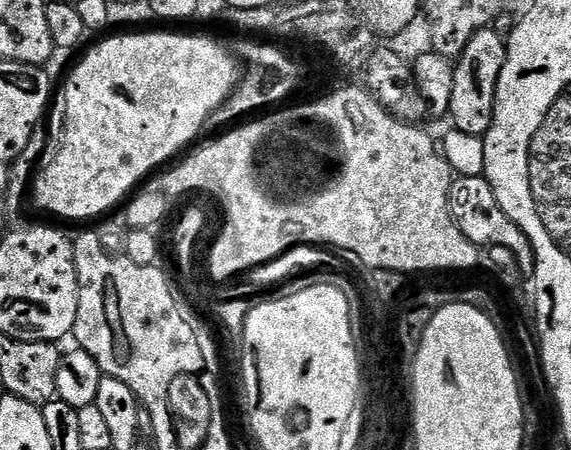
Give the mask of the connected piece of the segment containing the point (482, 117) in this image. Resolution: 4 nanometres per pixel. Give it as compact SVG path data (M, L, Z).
M488 27L474 33L453 67L448 114L454 130L465 134L483 137L493 122L494 95L508 49L504 36L501 37L494 29Z

